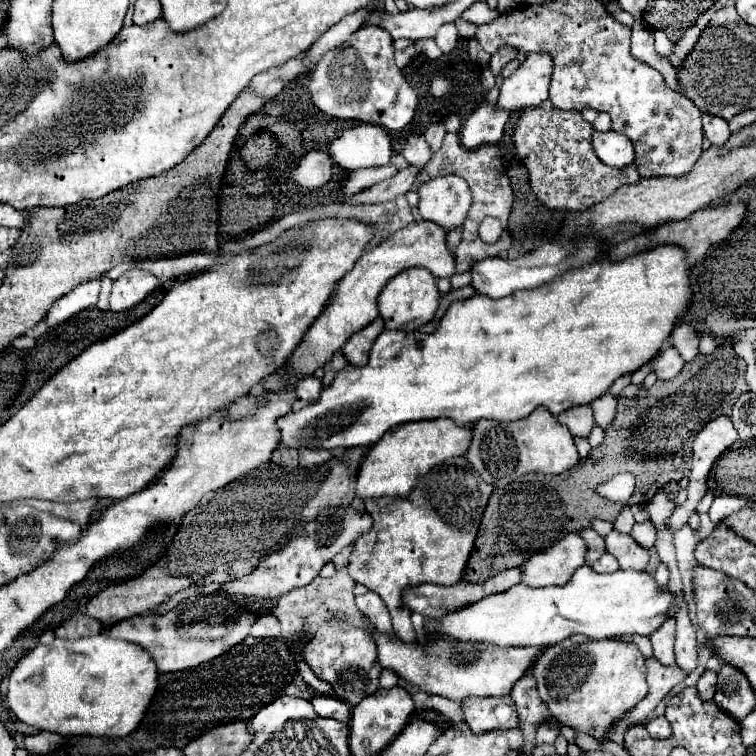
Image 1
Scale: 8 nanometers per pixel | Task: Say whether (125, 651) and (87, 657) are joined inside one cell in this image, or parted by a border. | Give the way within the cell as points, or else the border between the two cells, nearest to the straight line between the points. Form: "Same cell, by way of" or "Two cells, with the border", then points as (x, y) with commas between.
Same cell, by way of (105, 660)

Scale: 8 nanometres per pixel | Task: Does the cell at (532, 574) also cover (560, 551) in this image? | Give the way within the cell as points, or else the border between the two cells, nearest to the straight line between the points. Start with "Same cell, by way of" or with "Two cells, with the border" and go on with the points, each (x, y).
Same cell, by way of (545, 562)

